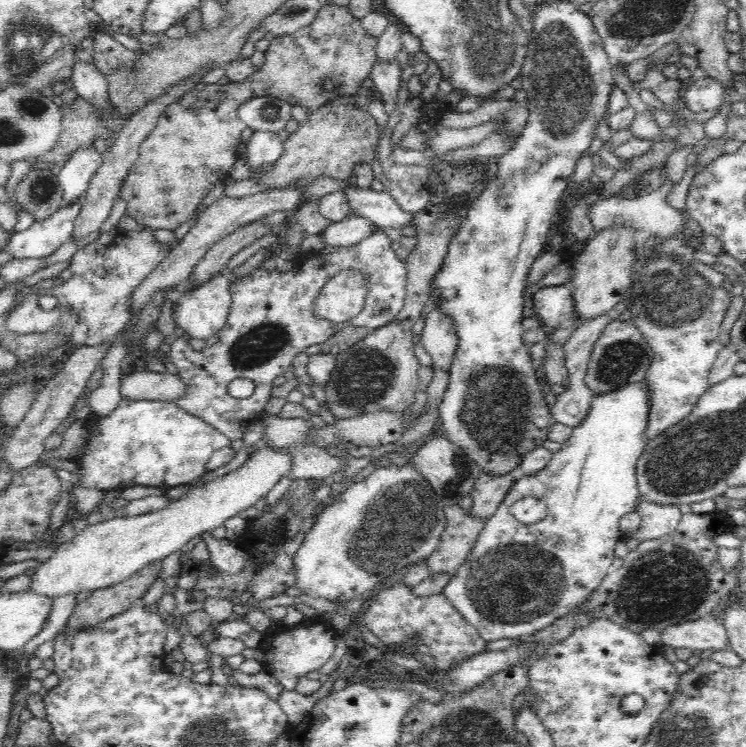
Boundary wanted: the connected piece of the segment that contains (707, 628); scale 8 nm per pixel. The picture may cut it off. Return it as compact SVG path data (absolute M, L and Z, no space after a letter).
M702 618L679 623L661 633L663 645L673 649L688 648L696 651L730 649L729 635L717 618Z

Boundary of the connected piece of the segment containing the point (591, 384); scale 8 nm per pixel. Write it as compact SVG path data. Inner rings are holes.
M616 319L606 325L594 343L584 382L594 396L643 382L653 356L651 346L645 341L633 321Z

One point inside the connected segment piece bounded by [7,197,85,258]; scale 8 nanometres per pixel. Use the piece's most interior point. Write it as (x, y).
(43, 238)

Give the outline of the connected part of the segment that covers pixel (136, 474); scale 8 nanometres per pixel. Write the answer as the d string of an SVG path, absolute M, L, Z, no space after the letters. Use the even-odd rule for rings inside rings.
M122 398L118 408L106 416L96 415L95 419L87 417L89 439L85 442L83 453L72 460L77 464L78 484L73 489L97 488L103 492L132 486L156 486L165 489L186 484L200 478L206 473L206 462L215 450L229 446L230 440L225 434L216 430L210 423L204 422L196 414L188 414L180 409L176 402L132 401Z

